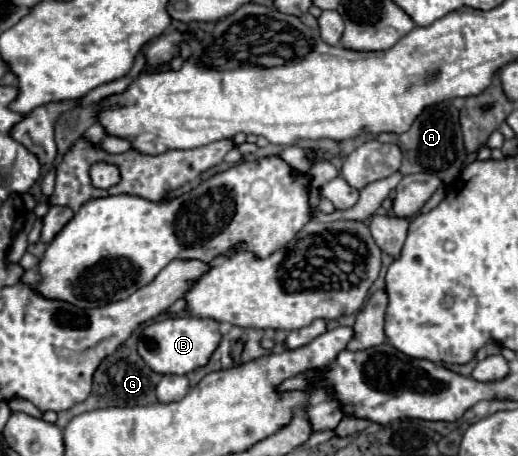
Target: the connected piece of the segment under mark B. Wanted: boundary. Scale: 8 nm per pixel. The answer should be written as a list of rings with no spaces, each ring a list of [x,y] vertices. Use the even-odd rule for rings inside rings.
[[[193,315],[187,317],[167,317],[163,321],[155,321],[143,329],[137,341],[137,353],[145,361],[145,365],[161,375],[185,375],[197,367],[203,367],[211,353],[217,349],[221,341],[219,323],[215,319],[197,319]]]

